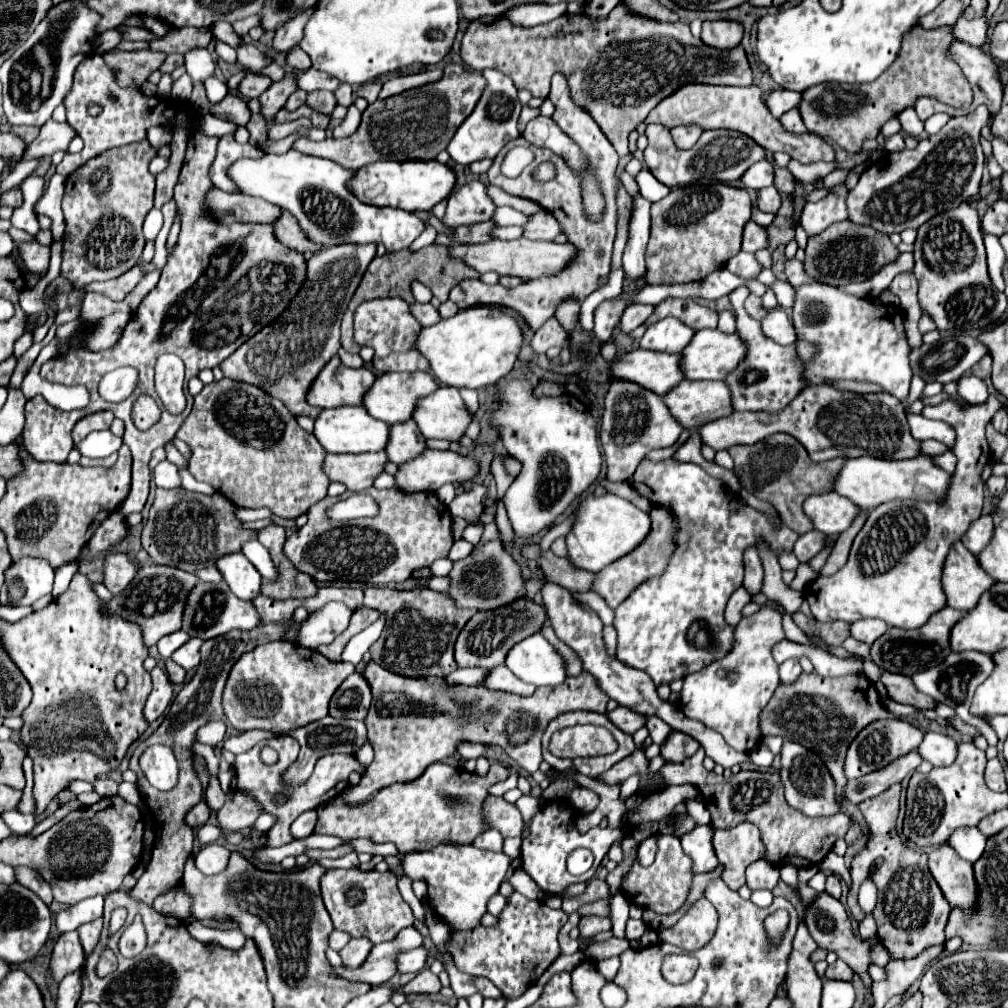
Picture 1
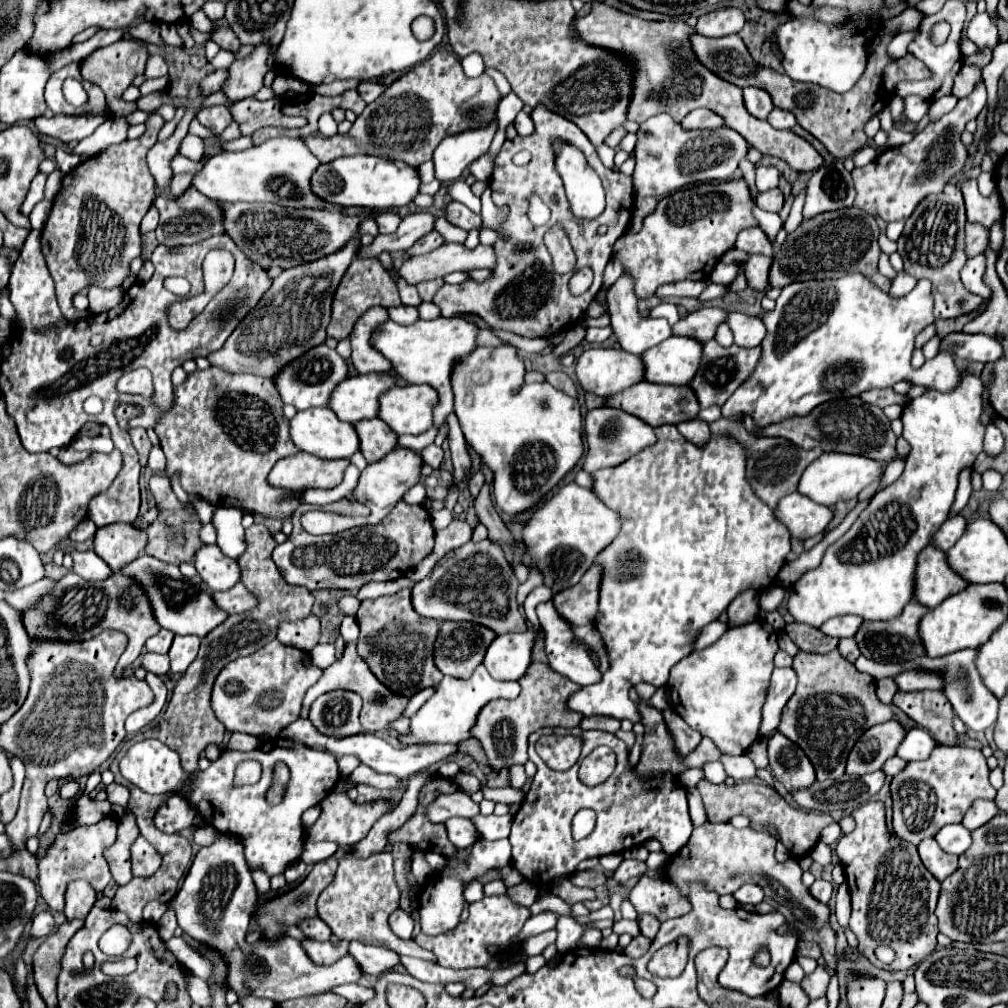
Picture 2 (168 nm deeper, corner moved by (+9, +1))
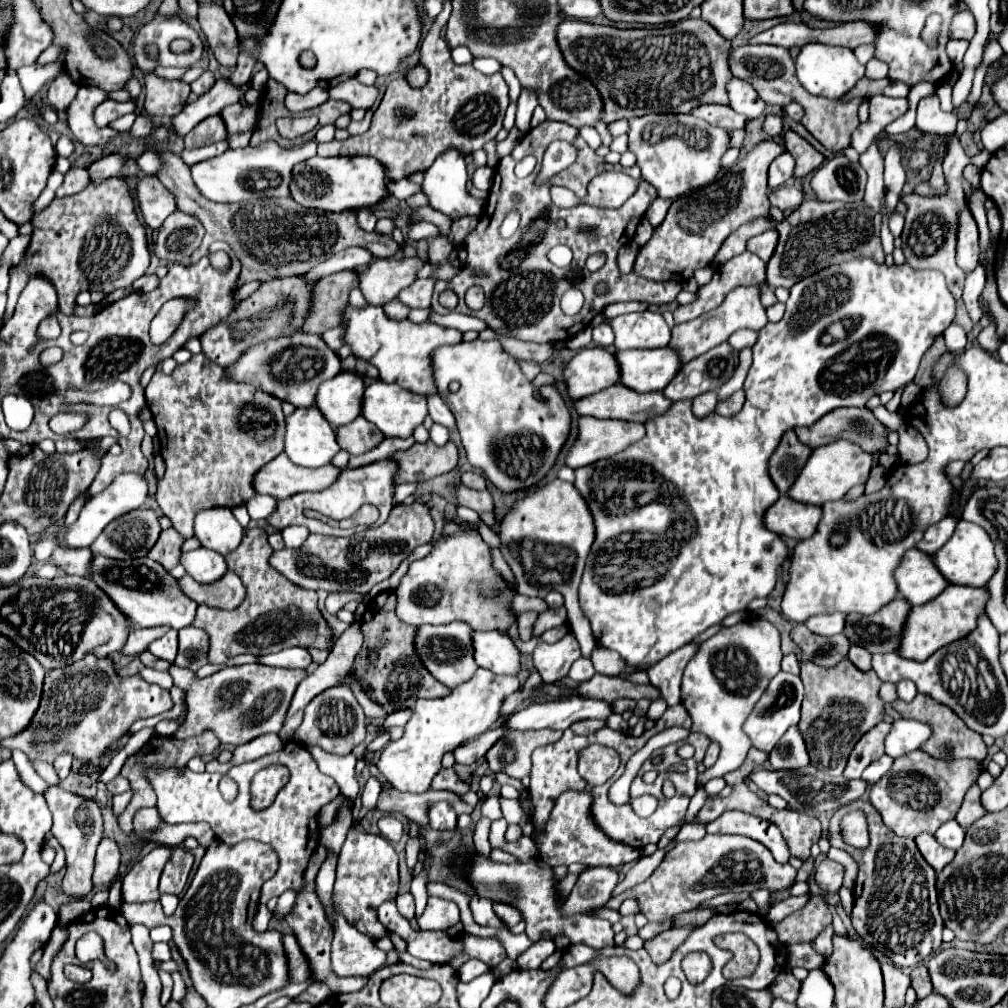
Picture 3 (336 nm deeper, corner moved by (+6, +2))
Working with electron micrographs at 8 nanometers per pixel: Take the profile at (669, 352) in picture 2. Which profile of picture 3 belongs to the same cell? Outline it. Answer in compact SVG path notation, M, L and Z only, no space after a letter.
M670 346L616 352L620 364L620 382L638 392L664 390L682 370L682 358Z

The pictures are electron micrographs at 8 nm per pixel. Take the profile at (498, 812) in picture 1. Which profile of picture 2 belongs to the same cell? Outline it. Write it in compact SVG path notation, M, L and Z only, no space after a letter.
M461 791L439 795L433 803L427 807L427 819L433 823L443 823L449 817L473 817L479 813L479 805Z

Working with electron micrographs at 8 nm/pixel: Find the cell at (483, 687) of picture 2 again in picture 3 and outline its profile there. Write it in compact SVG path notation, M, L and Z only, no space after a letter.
M478 668L474 678L464 682L464 686L458 686L452 690L446 698L420 698L414 706L414 716L404 726L404 734L400 740L390 742L376 762L378 770L386 776L394 788L400 792L426 792L430 788L432 778L440 772L440 760L444 752L478 738L484 734L484 730L490 730L496 720L500 706L506 696L516 692L520 688L520 682L516 676L498 676L490 670Z

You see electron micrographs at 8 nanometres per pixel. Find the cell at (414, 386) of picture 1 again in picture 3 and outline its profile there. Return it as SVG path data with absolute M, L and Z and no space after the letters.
M340 372L332 380L324 382L316 396L316 406L332 422L332 426L342 426L352 422L362 414L364 380L356 372Z

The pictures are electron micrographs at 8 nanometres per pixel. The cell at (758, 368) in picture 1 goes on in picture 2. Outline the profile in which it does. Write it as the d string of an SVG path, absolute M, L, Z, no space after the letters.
M707 341L703 345L703 357L701 357L701 367L697 375L693 377L693 383L687 383L687 387L693 387L693 393L697 395L697 401L701 403L701 409L707 409L711 405L723 405L731 393L753 373L757 361L761 355L761 347L755 349L743 349L739 345L731 347L721 347L717 341Z

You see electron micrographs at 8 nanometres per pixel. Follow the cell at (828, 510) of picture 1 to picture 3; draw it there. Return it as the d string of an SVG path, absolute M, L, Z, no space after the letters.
M780 496L774 506L766 510L764 526L784 538L806 540L810 538L822 518L822 508L812 504L800 504L790 496Z

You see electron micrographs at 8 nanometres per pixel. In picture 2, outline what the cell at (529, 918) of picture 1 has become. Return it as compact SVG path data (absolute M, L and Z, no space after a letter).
M499 895L499 897L485 897L477 903L469 905L469 919L465 923L459 923L455 929L445 931L441 935L423 935L419 933L415 937L415 943L427 951L431 951L441 967L449 967L449 969L469 969L469 967L483 967L491 961L491 955L487 953L487 947L497 945L501 951L515 953L517 943L509 943L509 939L517 937L523 923L529 919L529 909L527 907L519 907L513 905L513 901L507 895Z

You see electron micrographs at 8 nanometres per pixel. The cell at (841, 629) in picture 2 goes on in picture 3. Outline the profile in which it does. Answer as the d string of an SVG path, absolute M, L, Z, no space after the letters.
M824 614L824 616L816 616L816 618L808 618L808 628L814 634L820 636L834 636L834 634L842 634L844 632L844 624L846 624L846 614Z

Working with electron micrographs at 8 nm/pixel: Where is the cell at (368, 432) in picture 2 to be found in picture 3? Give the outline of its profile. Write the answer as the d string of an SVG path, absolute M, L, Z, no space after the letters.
M358 416L354 422L336 428L336 438L342 450L348 450L350 454L358 456L376 448L386 436L376 430L376 426L372 426L364 416Z

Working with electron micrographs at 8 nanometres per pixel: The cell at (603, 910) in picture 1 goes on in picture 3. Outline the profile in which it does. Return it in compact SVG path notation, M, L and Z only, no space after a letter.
M464 934L464 954L460 954L460 958L454 958L450 966L458 970L470 958L478 958L490 968L496 968L506 958L506 950L498 938L478 938Z

